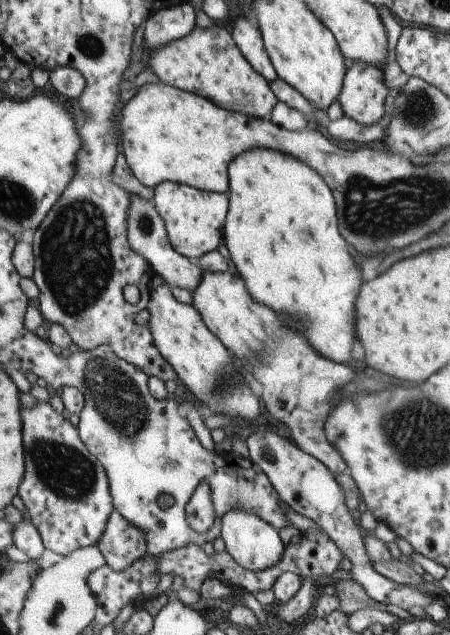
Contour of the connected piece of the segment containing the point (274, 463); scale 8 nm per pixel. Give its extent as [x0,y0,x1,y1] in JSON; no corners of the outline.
[245,429,433,611]

